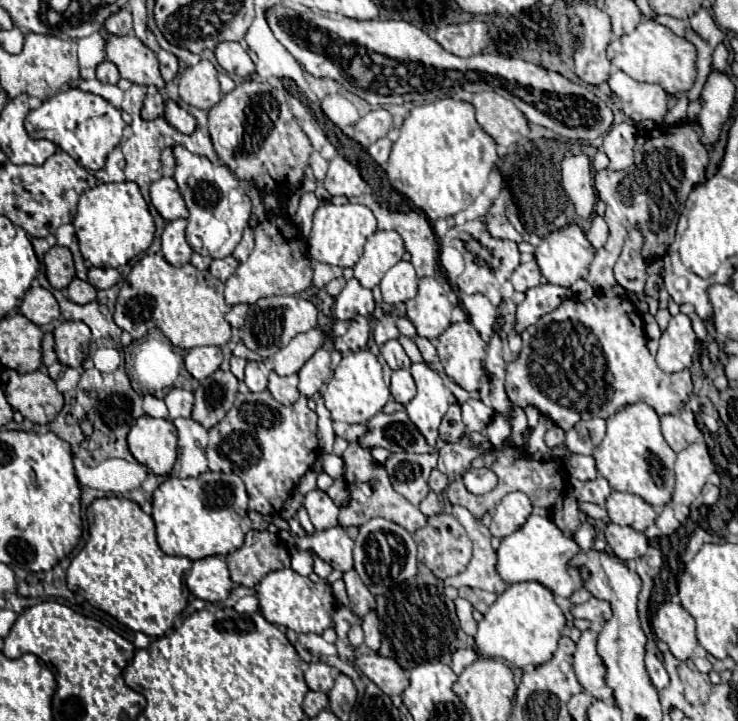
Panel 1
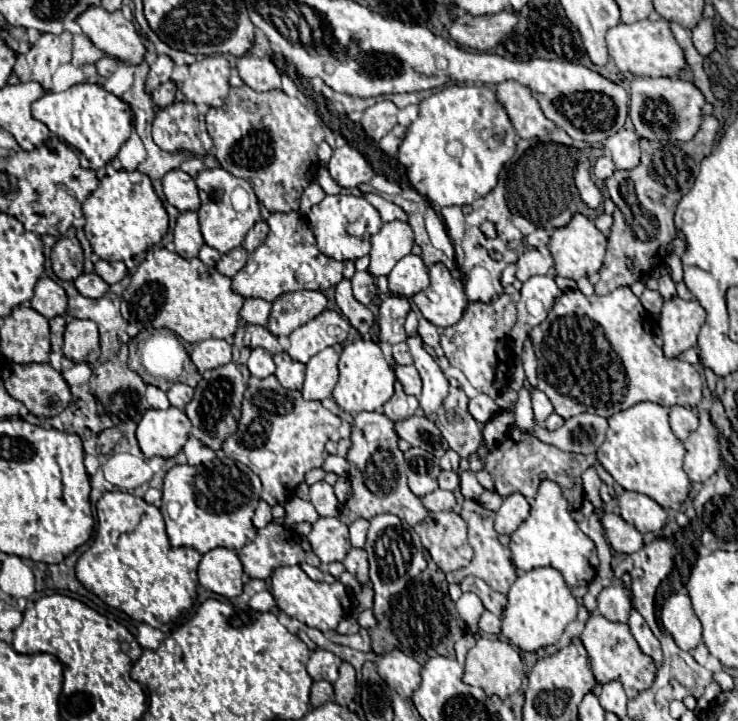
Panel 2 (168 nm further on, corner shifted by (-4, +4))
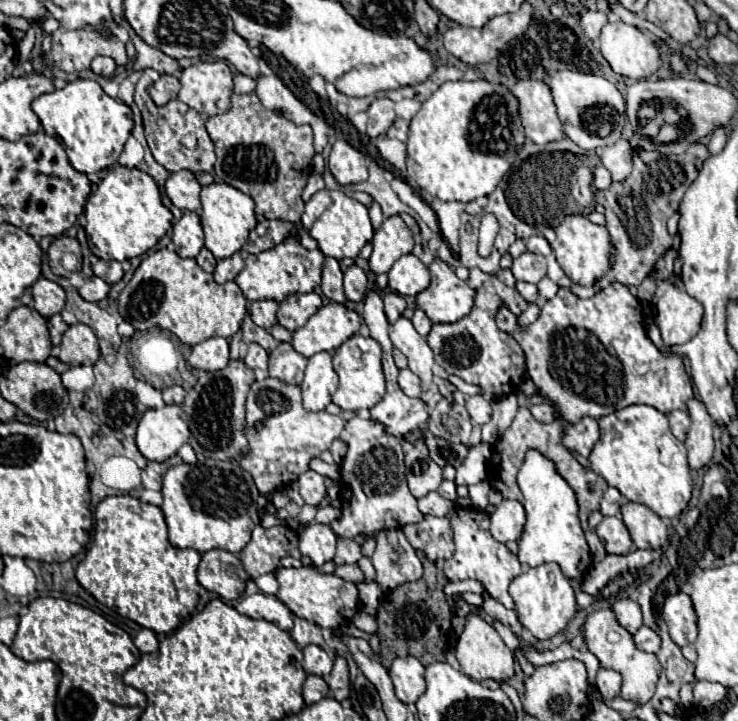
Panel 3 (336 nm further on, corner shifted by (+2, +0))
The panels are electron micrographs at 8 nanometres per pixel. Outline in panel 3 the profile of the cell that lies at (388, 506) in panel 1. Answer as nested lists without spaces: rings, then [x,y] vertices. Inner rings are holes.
[[[361,417],[349,419],[339,439],[345,441],[349,449],[341,463],[339,479],[339,487],[343,487],[343,515],[331,523],[331,529],[341,537],[371,537],[381,529],[401,529],[409,523],[419,523],[423,515],[417,509],[417,499],[407,487],[401,439],[387,435],[381,423]]]

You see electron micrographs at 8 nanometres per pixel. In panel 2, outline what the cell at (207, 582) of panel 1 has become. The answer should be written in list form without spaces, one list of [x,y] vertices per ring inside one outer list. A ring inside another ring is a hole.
[[[217,547],[203,555],[197,569],[199,585],[227,599],[243,591],[243,565],[235,551]]]

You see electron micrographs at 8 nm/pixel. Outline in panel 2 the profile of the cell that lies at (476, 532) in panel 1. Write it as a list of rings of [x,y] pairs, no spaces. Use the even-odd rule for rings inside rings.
[[[465,499],[463,505],[461,505],[461,517],[467,521],[469,525],[469,543],[475,551],[471,563],[459,571],[453,571],[453,573],[447,573],[447,581],[449,583],[461,583],[467,575],[475,575],[479,579],[483,579],[491,589],[499,591],[499,593],[507,593],[511,583],[515,583],[517,575],[515,575],[515,567],[511,563],[511,553],[507,547],[503,547],[497,539],[497,533],[493,529],[493,519],[495,519],[495,513],[485,509],[481,503],[477,501],[471,501],[471,499]]]

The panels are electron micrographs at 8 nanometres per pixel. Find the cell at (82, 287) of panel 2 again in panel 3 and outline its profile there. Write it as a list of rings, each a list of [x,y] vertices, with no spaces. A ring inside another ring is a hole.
[[[91,277],[91,279],[85,281],[85,285],[79,289],[79,293],[81,293],[81,297],[85,301],[95,301],[97,303],[97,301],[107,297],[109,285],[103,279],[99,279],[99,277]]]

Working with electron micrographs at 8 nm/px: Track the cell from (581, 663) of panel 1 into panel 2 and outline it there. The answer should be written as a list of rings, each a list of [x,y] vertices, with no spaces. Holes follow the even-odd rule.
[[[593,613],[589,617],[589,621],[585,623],[585,631],[581,633],[581,641],[587,649],[589,669],[591,669],[597,683],[605,685],[611,681],[619,681],[629,699],[635,697],[637,693],[645,691],[653,683],[657,667],[651,663],[651,657],[647,657],[647,655],[643,655],[643,651],[639,651],[639,645],[635,643],[635,637],[631,635],[627,625],[607,621],[603,615]]]

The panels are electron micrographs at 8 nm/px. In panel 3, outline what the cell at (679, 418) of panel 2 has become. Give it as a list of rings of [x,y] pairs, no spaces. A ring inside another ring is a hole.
[[[671,411],[667,415],[669,419],[669,425],[671,425],[671,433],[679,439],[679,441],[685,441],[685,435],[689,431],[689,425],[691,425],[691,419],[689,419],[689,413],[687,411]]]

